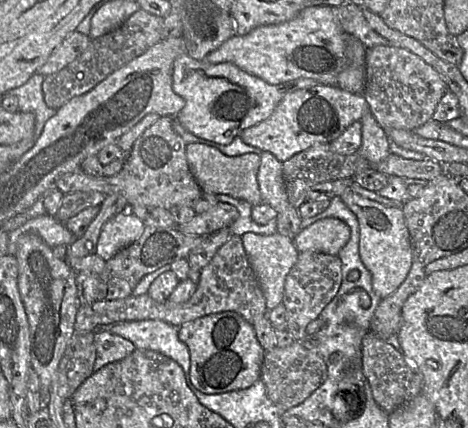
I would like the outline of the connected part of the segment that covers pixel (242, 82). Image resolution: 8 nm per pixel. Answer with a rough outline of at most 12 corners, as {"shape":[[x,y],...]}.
{"shape":[[186,52],[172,89],[174,117],[199,138],[229,145],[269,119],[282,99],[320,85],[271,85],[233,63]]}

